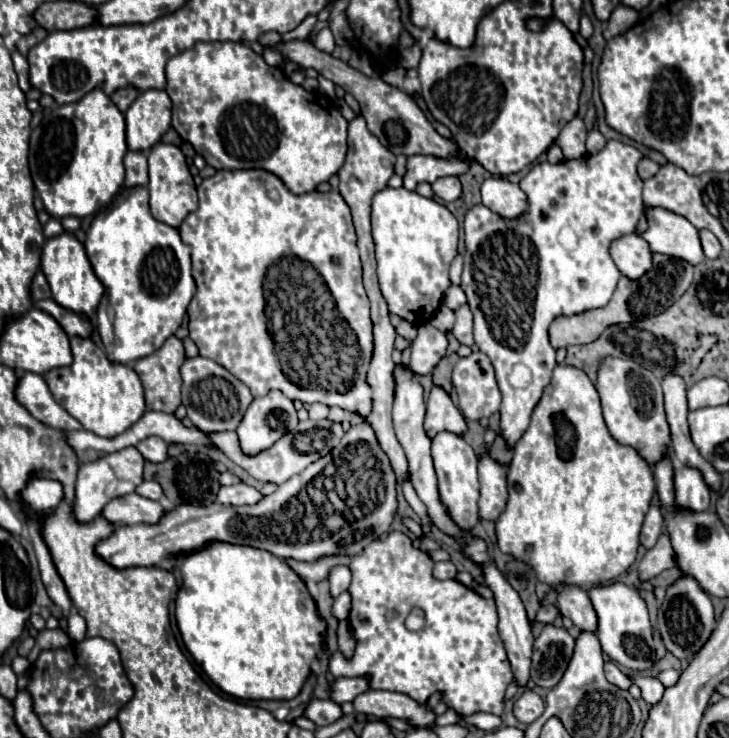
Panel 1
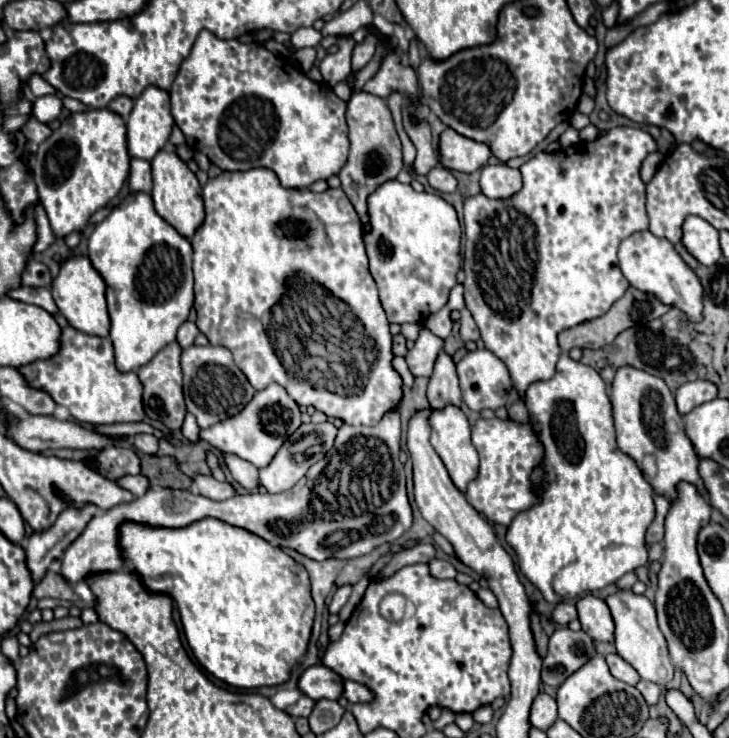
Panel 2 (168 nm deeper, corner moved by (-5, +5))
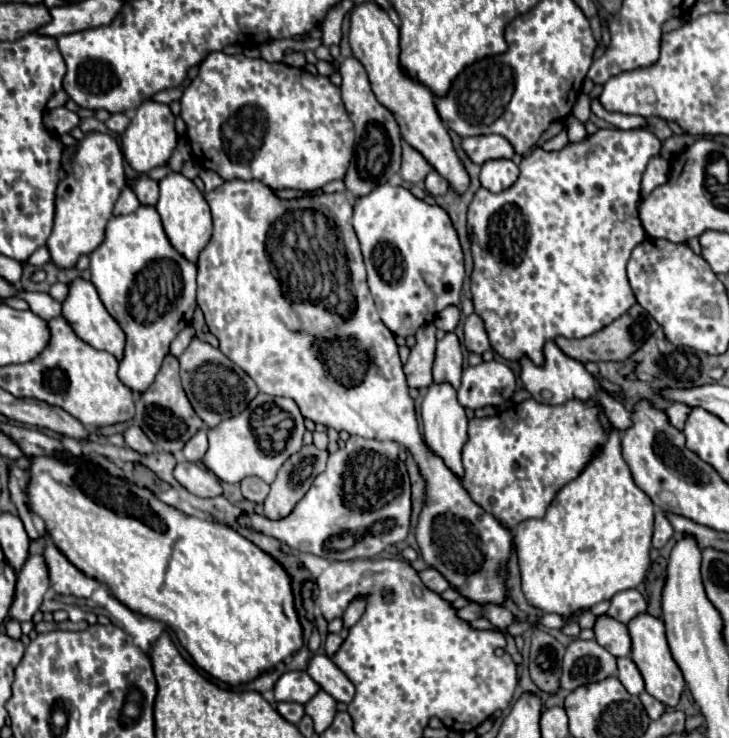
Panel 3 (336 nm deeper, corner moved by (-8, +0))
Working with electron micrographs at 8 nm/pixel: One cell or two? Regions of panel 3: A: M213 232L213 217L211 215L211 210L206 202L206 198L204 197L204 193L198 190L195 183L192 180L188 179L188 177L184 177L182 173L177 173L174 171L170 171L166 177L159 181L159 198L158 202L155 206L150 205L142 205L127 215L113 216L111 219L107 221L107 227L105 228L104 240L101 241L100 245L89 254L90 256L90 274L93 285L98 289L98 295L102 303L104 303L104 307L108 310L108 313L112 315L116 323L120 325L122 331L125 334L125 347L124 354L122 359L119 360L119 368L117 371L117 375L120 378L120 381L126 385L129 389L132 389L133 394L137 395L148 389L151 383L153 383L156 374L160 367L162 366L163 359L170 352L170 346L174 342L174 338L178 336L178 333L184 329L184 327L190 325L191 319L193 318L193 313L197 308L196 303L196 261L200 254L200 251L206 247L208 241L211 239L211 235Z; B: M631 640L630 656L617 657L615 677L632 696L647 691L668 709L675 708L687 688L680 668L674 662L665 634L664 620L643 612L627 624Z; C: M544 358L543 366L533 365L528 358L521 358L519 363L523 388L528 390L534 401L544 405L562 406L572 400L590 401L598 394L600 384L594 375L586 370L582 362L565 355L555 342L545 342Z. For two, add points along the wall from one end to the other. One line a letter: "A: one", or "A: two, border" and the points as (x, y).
A: two, border (155, 206), (155, 211), (160, 217), (160, 223), (169, 242), (178, 252), (195, 264)
B: two, border (628, 656), (639, 670), (645, 689)
C: one

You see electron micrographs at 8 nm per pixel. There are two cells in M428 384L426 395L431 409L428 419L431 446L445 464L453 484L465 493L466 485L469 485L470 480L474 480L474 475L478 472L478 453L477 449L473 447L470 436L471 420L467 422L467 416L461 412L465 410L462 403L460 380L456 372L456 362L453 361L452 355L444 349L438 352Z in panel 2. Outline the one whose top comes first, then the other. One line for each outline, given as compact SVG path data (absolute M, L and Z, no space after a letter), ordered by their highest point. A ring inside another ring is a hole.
M444 349L438 352L428 384L426 395L430 407L444 408L447 404L463 407L456 362Z
M447 404L444 408L432 408L429 413L430 426L430 443L439 454L439 458L451 477L453 484L461 490L466 491L466 485L469 485L470 480L474 480L474 475L478 472L478 453L477 449L473 447L471 440L471 420L467 422L467 416L461 411L465 411L463 407L458 407L453 404Z

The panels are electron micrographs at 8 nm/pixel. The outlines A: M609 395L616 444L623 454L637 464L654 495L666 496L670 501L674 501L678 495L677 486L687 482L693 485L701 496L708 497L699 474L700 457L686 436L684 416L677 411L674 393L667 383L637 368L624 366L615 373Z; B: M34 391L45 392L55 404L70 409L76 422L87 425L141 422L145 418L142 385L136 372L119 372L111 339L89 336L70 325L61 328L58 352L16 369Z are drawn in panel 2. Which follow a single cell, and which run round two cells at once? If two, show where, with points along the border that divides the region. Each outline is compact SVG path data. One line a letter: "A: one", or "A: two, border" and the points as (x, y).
A: one
B: one

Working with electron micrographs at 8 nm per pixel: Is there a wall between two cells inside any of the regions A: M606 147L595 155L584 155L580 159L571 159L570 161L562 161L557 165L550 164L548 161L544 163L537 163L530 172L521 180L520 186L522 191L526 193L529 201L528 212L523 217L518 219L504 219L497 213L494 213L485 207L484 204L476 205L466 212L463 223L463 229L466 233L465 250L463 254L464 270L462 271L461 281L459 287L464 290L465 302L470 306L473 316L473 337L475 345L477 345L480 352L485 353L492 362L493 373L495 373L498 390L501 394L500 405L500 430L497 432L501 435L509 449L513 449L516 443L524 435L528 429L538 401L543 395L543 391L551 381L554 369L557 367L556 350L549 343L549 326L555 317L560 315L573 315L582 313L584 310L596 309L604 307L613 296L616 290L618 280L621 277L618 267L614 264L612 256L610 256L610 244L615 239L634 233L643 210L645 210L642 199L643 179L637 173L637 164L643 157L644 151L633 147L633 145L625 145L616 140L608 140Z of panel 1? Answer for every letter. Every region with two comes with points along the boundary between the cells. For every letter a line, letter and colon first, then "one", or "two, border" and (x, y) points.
A: one

